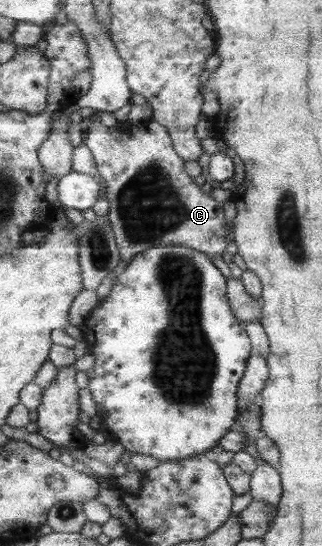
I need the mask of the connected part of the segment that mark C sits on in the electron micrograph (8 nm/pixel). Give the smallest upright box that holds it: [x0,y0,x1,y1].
[85,116,233,263]

